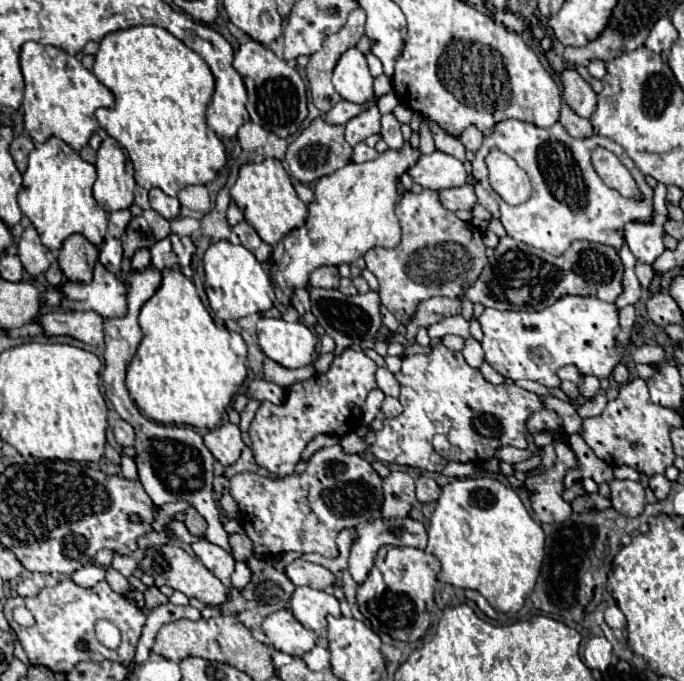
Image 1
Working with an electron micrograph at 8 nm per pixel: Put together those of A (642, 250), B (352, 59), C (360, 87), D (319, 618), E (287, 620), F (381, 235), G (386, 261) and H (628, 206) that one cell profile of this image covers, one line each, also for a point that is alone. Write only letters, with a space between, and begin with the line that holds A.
A
B C
D
E
F
G
H

